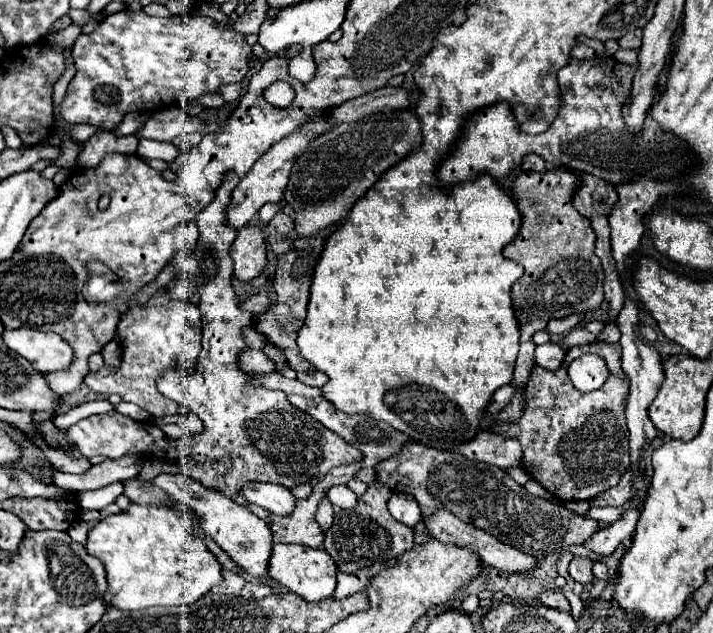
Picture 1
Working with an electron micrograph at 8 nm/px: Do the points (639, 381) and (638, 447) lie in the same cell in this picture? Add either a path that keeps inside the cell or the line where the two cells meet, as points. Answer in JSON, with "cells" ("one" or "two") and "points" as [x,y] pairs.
{"cells":"one","points":[[634,384],[637,429]]}

